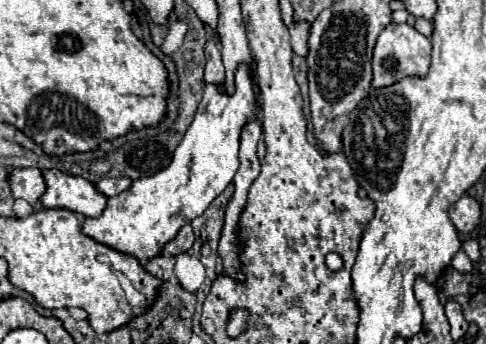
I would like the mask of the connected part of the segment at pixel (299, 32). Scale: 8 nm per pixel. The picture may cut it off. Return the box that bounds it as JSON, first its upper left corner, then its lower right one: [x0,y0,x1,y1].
[290,22,310,58]

